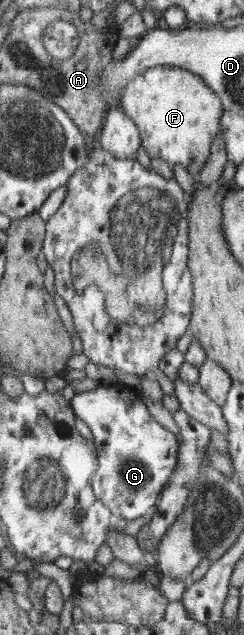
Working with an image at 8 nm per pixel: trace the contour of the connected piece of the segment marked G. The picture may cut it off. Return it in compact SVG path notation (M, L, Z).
M97 386L74 395L70 403L91 430L98 448L100 466L92 480L96 497L112 510L114 519L131 521L150 514L178 465L181 442L177 436L151 416L137 390Z

